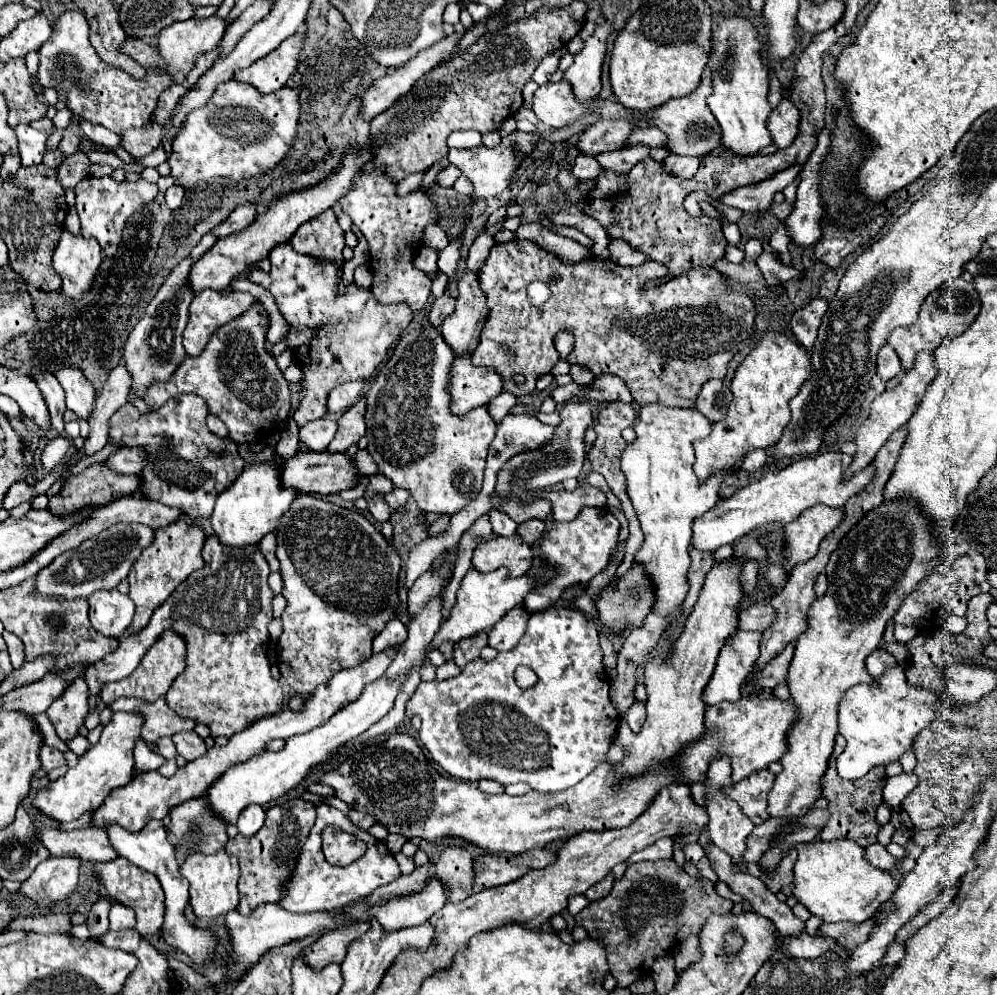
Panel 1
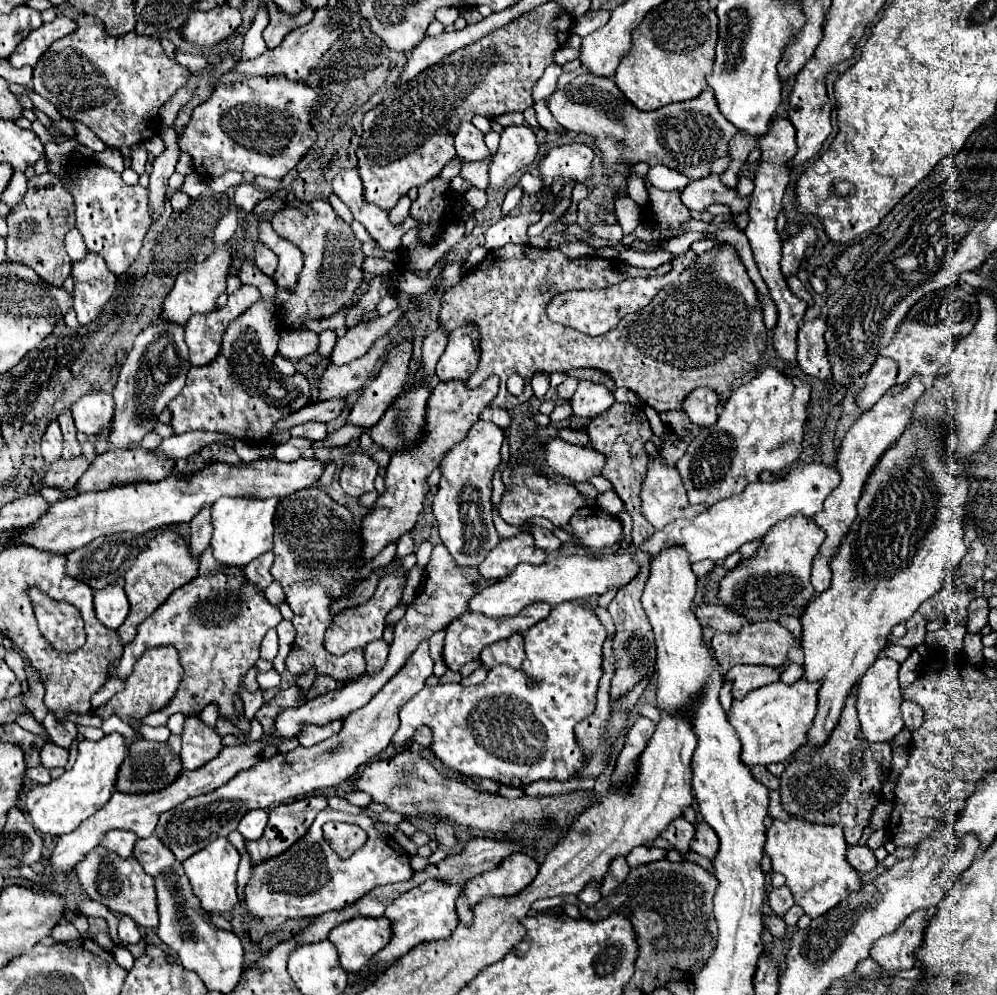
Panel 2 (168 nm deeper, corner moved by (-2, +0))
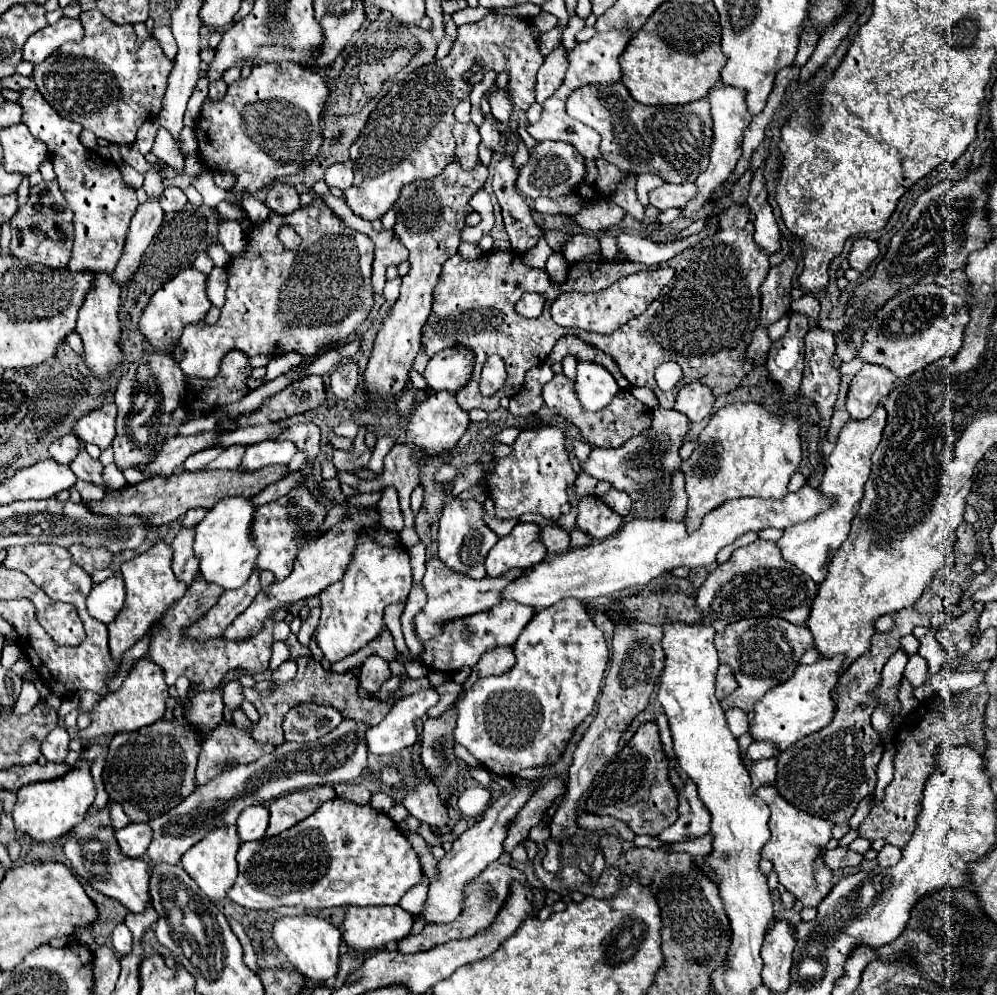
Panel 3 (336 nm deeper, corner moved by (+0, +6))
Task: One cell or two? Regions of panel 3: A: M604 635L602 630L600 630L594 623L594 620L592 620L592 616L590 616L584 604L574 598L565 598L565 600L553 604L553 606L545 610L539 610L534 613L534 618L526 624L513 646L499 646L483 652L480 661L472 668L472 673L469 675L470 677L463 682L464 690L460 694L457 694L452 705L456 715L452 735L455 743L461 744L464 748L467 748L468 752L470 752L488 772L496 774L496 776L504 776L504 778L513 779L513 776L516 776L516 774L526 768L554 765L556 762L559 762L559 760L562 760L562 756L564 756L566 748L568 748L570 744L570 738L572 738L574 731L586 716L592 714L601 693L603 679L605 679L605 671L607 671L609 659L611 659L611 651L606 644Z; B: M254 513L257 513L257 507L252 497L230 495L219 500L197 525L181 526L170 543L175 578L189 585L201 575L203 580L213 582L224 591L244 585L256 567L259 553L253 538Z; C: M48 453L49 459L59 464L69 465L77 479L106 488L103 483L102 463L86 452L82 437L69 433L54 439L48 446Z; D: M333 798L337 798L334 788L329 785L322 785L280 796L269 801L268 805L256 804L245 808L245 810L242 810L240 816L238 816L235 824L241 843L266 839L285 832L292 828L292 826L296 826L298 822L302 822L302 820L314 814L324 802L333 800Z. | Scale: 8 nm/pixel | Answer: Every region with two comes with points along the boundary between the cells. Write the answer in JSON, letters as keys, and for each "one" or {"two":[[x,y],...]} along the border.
{"A":{"two":[[512,646],[515,662],[508,669],[502,673],[480,677],[464,689]]},"B":{"two":[[196,525],[193,550],[198,558],[199,574]]},"C":{"two":[[77,437],[77,453],[69,464]]},"D":{"two":[[268,805],[266,807],[268,822],[262,836],[263,838]]}}

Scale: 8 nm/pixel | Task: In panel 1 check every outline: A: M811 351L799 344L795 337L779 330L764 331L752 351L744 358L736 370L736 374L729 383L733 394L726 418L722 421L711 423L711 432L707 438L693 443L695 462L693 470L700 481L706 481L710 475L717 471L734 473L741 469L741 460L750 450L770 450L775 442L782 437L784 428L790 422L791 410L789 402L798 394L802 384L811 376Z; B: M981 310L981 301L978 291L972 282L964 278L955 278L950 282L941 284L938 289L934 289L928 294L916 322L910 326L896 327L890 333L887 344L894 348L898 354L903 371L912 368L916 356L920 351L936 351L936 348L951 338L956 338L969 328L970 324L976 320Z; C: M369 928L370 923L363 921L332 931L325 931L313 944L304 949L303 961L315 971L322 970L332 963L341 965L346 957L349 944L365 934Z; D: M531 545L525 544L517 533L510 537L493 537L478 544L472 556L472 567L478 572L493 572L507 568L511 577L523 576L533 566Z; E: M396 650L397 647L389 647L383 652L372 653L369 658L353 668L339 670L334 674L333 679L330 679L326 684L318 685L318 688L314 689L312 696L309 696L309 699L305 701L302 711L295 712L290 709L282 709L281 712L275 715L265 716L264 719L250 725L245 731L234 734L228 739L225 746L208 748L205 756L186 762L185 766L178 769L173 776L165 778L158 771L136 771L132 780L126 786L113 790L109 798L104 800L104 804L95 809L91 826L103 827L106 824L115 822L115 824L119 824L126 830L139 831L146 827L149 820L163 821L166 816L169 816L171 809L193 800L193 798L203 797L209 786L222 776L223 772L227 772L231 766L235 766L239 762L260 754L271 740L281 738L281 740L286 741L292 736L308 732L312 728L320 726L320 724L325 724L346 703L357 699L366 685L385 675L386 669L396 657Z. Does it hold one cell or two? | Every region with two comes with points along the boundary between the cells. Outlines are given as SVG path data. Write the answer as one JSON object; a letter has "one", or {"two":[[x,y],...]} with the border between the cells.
{"A":"one","B":"one","C":"one","D":"one","E":"one"}

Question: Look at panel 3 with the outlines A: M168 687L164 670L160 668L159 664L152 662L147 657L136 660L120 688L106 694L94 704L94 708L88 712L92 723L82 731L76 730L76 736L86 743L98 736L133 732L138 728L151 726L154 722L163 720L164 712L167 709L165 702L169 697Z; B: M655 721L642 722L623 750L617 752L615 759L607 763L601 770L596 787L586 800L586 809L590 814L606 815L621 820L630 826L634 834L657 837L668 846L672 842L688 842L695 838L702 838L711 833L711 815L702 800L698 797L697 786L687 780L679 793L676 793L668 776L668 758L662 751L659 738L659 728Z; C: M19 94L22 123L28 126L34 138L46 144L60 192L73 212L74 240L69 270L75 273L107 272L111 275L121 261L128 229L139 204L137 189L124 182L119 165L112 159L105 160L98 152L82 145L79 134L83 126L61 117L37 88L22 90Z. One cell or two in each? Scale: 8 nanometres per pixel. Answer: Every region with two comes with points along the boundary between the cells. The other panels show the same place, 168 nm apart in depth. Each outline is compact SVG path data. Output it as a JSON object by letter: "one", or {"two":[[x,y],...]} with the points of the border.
{"A":"one","B":{"two":[[678,793],[677,817],[656,836]]},"C":"one"}

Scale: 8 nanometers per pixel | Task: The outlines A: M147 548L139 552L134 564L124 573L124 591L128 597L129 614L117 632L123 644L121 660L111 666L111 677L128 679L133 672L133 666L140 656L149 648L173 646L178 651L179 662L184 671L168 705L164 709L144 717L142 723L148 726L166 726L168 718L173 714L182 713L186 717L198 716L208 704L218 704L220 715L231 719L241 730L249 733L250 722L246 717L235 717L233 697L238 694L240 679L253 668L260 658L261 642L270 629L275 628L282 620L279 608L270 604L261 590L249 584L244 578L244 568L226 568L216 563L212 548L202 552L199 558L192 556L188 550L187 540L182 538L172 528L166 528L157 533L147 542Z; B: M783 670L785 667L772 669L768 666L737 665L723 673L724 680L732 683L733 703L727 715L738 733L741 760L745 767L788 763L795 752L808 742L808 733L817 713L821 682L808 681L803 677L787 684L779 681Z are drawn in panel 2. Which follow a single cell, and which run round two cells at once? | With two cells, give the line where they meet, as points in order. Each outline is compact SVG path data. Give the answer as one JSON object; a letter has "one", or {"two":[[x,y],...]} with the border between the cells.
{"A":{"two":[[199,558],[195,576],[178,587],[157,607],[137,627],[135,636],[123,645]]},"B":{"two":[[778,681],[757,687],[740,699],[733,699]]}}

